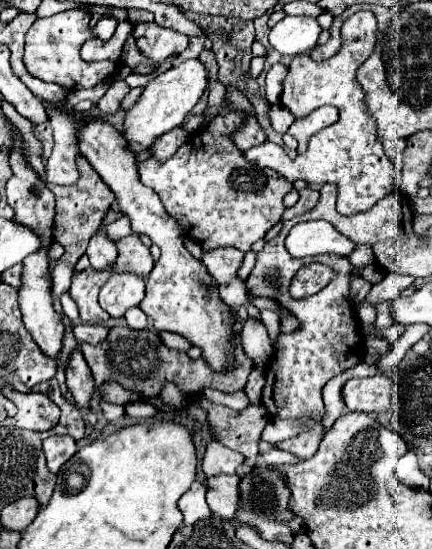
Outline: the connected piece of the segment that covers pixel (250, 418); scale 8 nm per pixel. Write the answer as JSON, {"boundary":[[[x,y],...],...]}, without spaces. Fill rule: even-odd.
{"boundary":[[[199,397],[197,403],[207,411],[215,437],[229,449],[241,451],[245,457],[243,467],[247,473],[251,473],[257,467],[257,441],[269,423],[269,415],[263,411],[263,405],[249,405],[243,411],[233,411],[231,407],[209,403],[205,397]]]}

